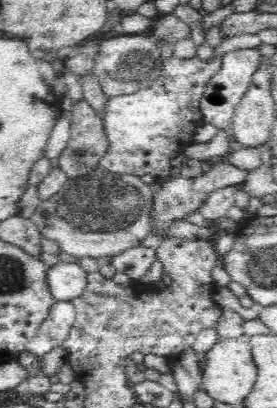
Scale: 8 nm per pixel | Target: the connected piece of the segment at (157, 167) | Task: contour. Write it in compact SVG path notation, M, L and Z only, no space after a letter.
M257 33L238 34L238 36L223 38L218 49L214 49L216 57L212 61L204 61L198 57L198 54L195 58L190 59L180 59L172 55L168 60L162 62L162 74L152 85L137 90L131 95L121 94L108 97L103 121L109 147L99 162L100 167L116 174L130 174L138 177L151 174L159 180L168 178L171 172L170 155L172 152L180 153L190 145L193 142L194 130L204 124L200 100L204 94L205 85L220 70L223 57L231 51L255 48L260 44L260 36Z

